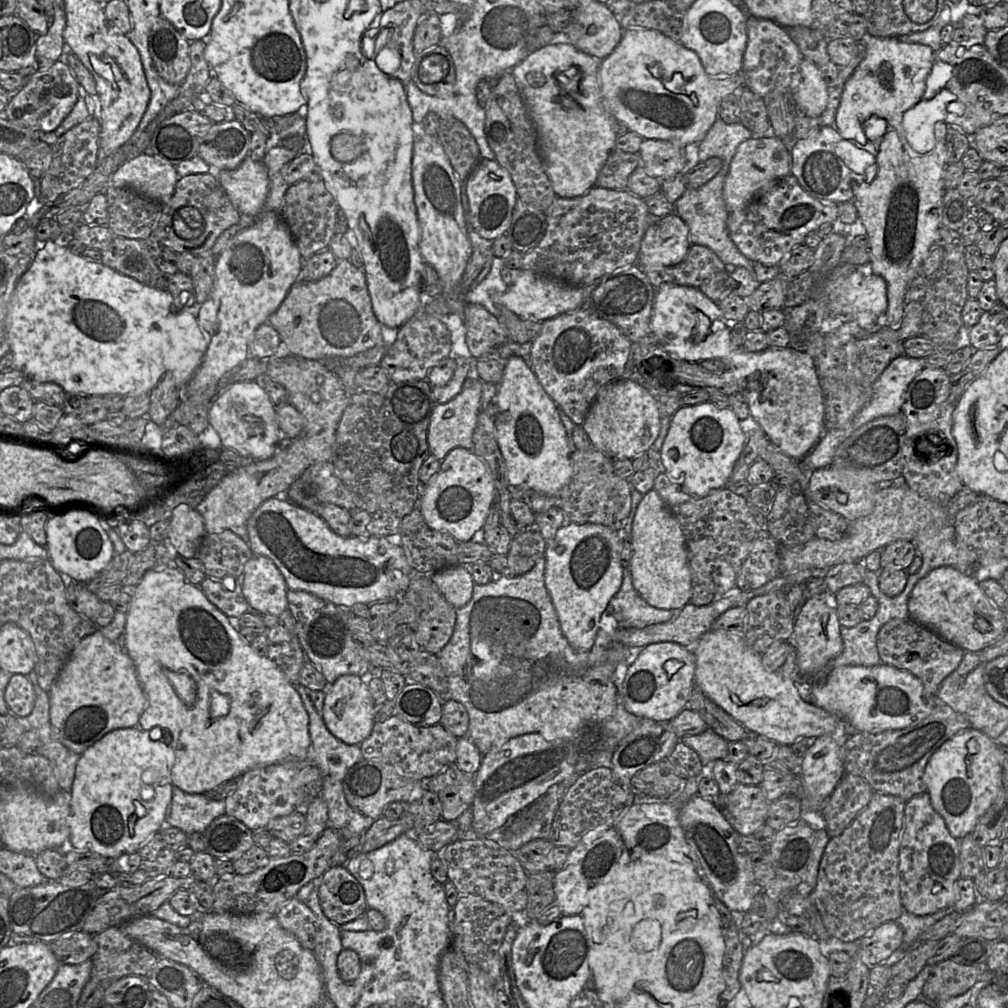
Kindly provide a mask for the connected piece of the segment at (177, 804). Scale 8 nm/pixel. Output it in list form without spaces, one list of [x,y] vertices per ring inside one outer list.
[[[173,786],[166,825],[177,827],[187,835],[203,833],[215,818],[224,813],[225,800],[213,800],[205,794],[187,793]]]

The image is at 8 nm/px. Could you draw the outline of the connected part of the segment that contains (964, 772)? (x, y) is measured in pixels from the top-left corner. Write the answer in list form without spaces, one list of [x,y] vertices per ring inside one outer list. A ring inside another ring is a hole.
[[[975,728],[961,730],[946,740],[930,757],[922,776],[932,807],[944,819],[950,834],[962,839],[971,834],[981,816],[992,805],[1002,786],[1003,756],[999,744]]]

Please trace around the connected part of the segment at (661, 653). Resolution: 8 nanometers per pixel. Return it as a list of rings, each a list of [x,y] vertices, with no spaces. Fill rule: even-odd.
[[[659,642],[644,647],[629,666],[623,682],[626,710],[642,720],[671,721],[686,706],[692,691],[696,659],[686,647],[674,642]]]

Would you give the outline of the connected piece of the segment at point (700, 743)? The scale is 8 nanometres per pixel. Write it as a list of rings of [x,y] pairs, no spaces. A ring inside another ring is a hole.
[[[711,729],[701,734],[684,736],[680,742],[698,754],[706,771],[712,763],[717,760],[725,760],[728,755],[728,742]]]

